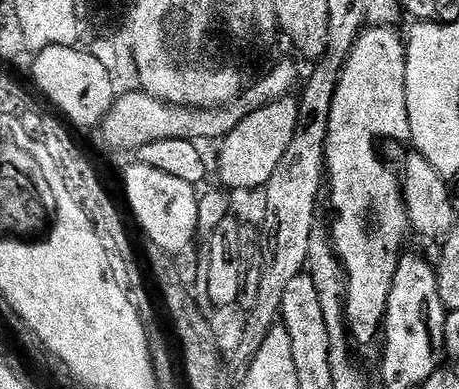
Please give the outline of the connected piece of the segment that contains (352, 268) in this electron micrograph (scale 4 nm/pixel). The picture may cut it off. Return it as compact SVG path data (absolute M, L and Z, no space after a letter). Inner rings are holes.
M373 26L364 29L359 39L356 40L355 47L351 50L347 58L347 62L340 72L339 82L336 84L335 95L332 100L332 107L329 111L328 120L328 136L326 144L326 173L325 182L329 187L331 185L331 230L329 229L329 237L331 239L331 247L335 249L335 255L339 258L339 263L343 266L343 272L347 275L347 301L345 309L347 311L347 321L349 323L350 333L353 335L354 341L360 342L363 346L371 346L380 341L381 331L384 319L387 316L387 305L389 304L389 292L393 288L393 276L397 276L397 264L399 259L405 253L403 241L409 235L409 223L407 221L407 209L405 208L405 200L403 199L403 183L400 175L395 174L389 167L383 163L383 158L379 155L379 150L375 145L382 138L388 138L391 142L407 142L411 136L411 124L409 122L409 108L407 107L407 43L404 35L399 35L398 29L390 26Z

